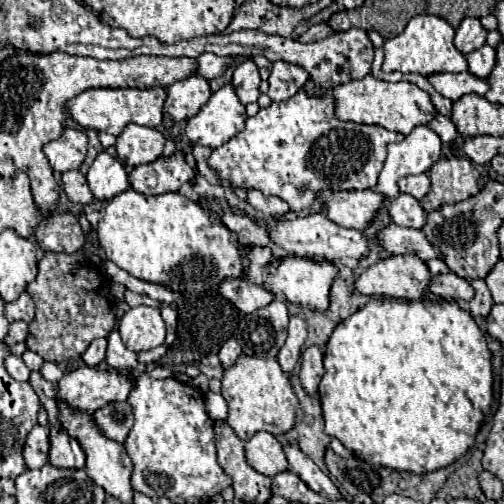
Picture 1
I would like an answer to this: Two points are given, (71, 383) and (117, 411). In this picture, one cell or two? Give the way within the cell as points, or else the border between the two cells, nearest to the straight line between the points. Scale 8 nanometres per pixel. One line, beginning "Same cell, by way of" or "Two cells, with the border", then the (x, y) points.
Two cells, with the border (92, 415), (94, 414), (94, 412), (96, 412), (96, 410), (99, 410), (100, 408), (103, 408), (104, 406), (111, 404), (112, 402), (126, 401)

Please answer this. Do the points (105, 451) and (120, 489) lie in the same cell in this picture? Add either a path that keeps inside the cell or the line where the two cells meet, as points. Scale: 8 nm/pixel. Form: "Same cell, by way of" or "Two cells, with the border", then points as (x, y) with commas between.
Same cell, by way of (110, 474)

